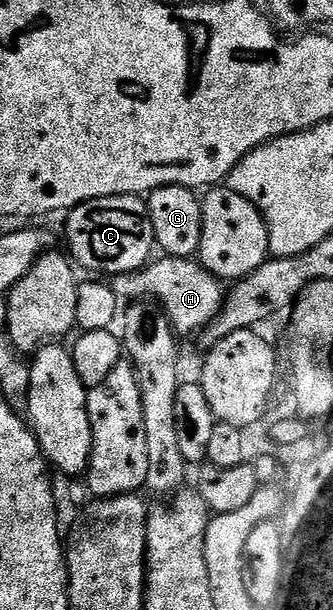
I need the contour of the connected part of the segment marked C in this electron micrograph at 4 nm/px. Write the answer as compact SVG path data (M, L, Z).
M116 195L92 199L69 210L66 217L66 245L75 266L87 269L90 275L131 273L143 269L155 252L152 219L145 200L138 195Z

